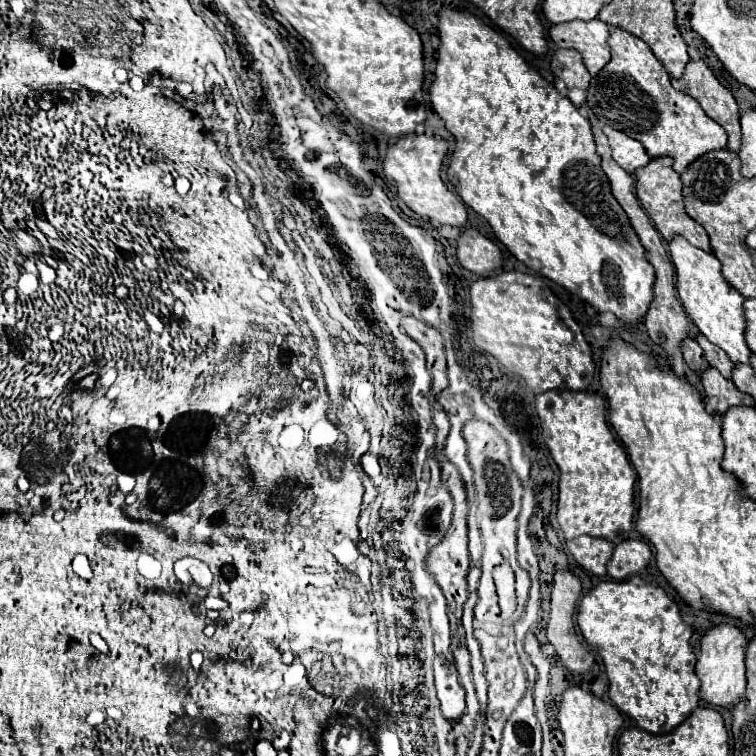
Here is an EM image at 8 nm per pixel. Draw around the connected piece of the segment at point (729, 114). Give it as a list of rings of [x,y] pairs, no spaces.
[[[688,61],[684,75],[672,79],[672,85],[688,95],[692,95],[704,113],[724,127],[728,133],[728,149],[738,153],[740,145],[740,125],[738,125],[738,105],[730,93],[714,75],[714,71],[704,61]]]

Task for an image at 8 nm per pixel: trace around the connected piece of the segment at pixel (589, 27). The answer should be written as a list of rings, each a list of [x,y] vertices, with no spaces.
[[[600,19],[570,21],[550,27],[550,39],[556,47],[576,49],[582,53],[584,65],[590,75],[596,75],[610,61],[608,25]]]

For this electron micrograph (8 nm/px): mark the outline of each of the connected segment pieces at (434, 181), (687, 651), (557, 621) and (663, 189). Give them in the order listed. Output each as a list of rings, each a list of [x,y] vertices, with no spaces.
[[[410,135],[398,139],[386,153],[384,159],[384,175],[390,185],[396,187],[398,197],[420,217],[430,219],[432,225],[452,225],[464,227],[466,225],[466,205],[458,197],[458,193],[450,191],[440,177],[442,163],[446,157],[446,141],[428,137],[428,135]]]
[[[634,575],[626,581],[602,581],[586,593],[578,607],[578,627],[586,643],[602,657],[610,681],[610,701],[632,717],[640,729],[662,735],[678,727],[700,705],[700,681],[694,673],[696,655],[690,647],[692,627],[680,619],[678,605],[664,593],[662,587]]]
[[[556,571],[554,573],[554,585],[552,585],[552,611],[550,611],[550,619],[548,619],[548,641],[554,645],[560,661],[564,663],[566,669],[570,669],[572,673],[586,673],[592,665],[594,665],[594,655],[580,643],[580,637],[574,629],[574,609],[576,603],[582,595],[582,585],[578,581],[576,575],[572,575],[570,571]]]
[[[670,157],[650,159],[648,165],[640,167],[638,171],[634,171],[634,177],[636,177],[636,197],[642,203],[642,207],[646,209],[646,213],[652,219],[654,227],[662,233],[662,237],[666,241],[670,241],[674,235],[684,235],[694,247],[710,251],[708,235],[706,235],[704,227],[700,223],[696,223],[684,209],[682,181],[680,181],[680,175],[672,169],[672,159]]]

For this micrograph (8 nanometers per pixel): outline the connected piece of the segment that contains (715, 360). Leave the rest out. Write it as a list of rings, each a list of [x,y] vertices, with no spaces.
[[[698,333],[696,341],[698,341],[698,345],[704,349],[704,353],[706,353],[706,361],[708,361],[712,367],[720,369],[726,377],[730,377],[730,371],[732,371],[734,365],[732,365],[732,361],[728,359],[728,355],[726,355],[720,347],[716,347],[714,343],[710,343],[702,333]]]

